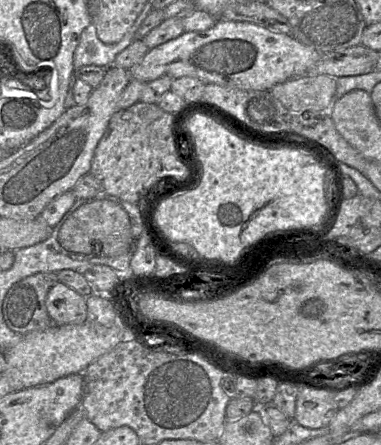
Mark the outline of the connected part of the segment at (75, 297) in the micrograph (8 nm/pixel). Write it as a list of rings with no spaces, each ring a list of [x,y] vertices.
[[[61,282],[48,291],[45,307],[55,325],[81,324],[87,319],[86,297]]]

